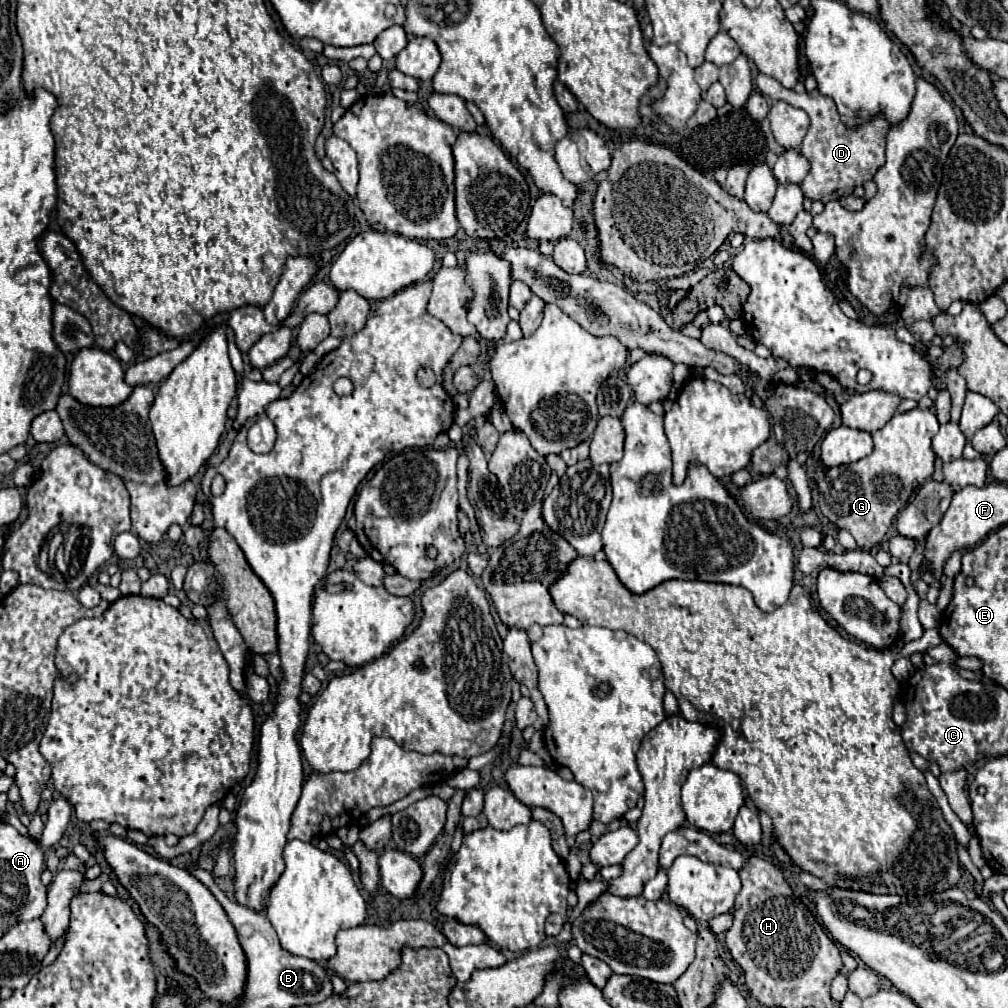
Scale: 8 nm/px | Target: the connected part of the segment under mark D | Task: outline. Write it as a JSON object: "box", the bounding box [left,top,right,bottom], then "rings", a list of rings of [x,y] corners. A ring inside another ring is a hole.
{"box":[754,73,888,201],"rings":[[[758,73],[754,77],[756,89],[770,97],[772,101],[786,101],[794,107],[804,109],[810,115],[810,129],[802,141],[800,153],[810,161],[810,173],[802,181],[802,191],[806,199],[812,201],[836,201],[852,193],[854,185],[864,185],[864,181],[870,181],[874,173],[884,165],[884,147],[886,147],[886,133],[888,133],[888,121],[884,117],[876,117],[862,127],[850,131],[840,121],[836,105],[830,97],[822,95],[818,89],[798,95],[792,89],[782,87],[774,77],[768,77],[764,73]]]}

